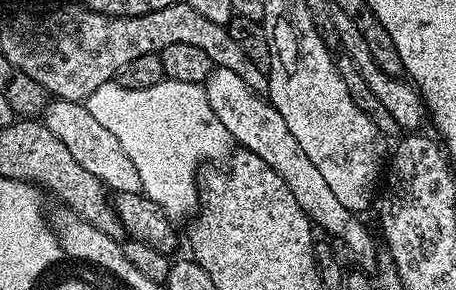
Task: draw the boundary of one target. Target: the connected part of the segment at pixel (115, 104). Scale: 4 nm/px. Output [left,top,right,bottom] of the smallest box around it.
[86,80,234,219]

